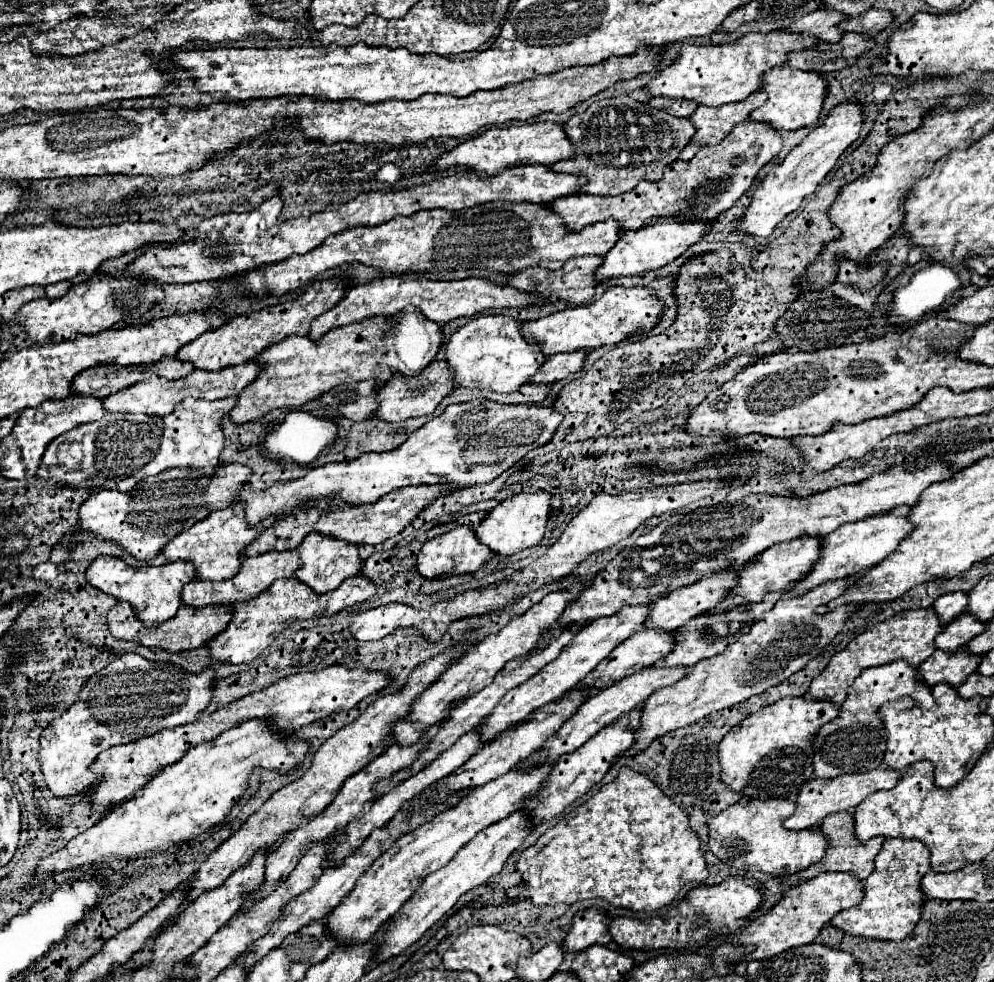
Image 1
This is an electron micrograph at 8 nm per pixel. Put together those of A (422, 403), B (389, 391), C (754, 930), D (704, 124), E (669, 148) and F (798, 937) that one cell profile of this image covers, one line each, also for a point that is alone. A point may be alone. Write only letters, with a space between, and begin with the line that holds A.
A B
C F
D
E

